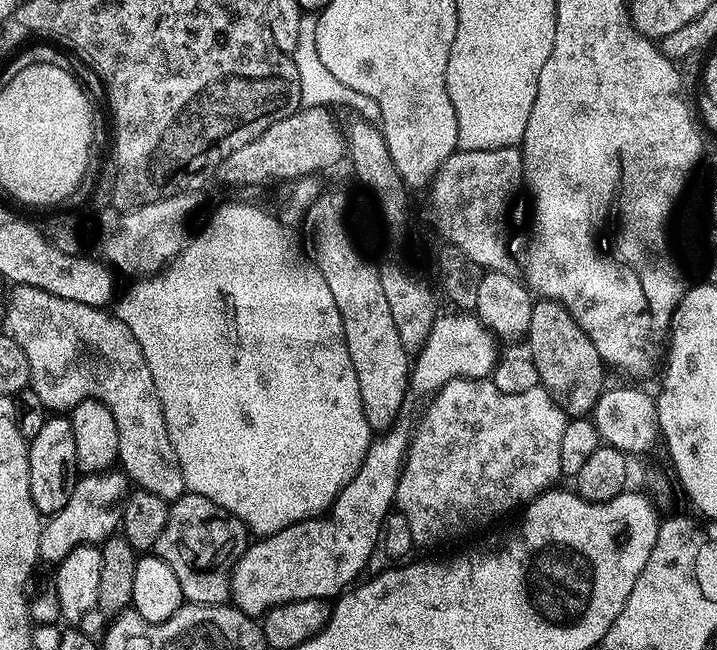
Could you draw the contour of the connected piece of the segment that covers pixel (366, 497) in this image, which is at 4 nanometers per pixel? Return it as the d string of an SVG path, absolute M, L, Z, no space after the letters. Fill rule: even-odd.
M402 422L394 423L391 428L381 431L379 435L373 439L371 446L366 450L366 458L362 458L362 466L358 466L358 474L354 474L354 478L350 478L348 485L337 494L336 501L334 501L332 507L328 509L326 514L313 516L311 520L299 520L297 524L286 526L274 534L253 539L232 571L231 603L235 605L235 607L242 609L247 616L260 618L263 617L265 612L269 612L270 609L279 604L289 604L290 602L298 602L299 600L331 601L333 598L339 597L345 590L351 589L353 585L361 579L360 571L363 573L365 569L367 569L370 554L374 554L374 550L377 548L378 530L382 530L382 518L386 518L386 514L393 511L396 491L398 490L398 482L400 481L400 475L404 469L404 459L408 456L409 443L410 428L408 430L407 426L402 424Z

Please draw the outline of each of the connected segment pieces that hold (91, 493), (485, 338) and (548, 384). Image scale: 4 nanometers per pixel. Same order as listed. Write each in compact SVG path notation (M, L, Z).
M123 470L89 472L81 475L70 494L70 502L66 502L62 510L44 520L40 539L40 560L49 560L49 565L55 566L79 544L103 544L121 527L124 502L128 499L129 491L130 481Z
M452 310L449 313L449 316L437 315L434 326L430 330L430 338L426 338L422 350L415 353L414 363L410 368L410 384L415 391L417 388L420 392L435 394L452 380L482 380L491 377L492 368L495 367L498 359L497 337L492 329L488 328L479 316L469 314L467 311Z
M537 299L530 310L526 343L538 369L539 387L552 395L565 416L587 417L605 390L606 365L598 354L598 346L594 346L574 314L558 300Z

